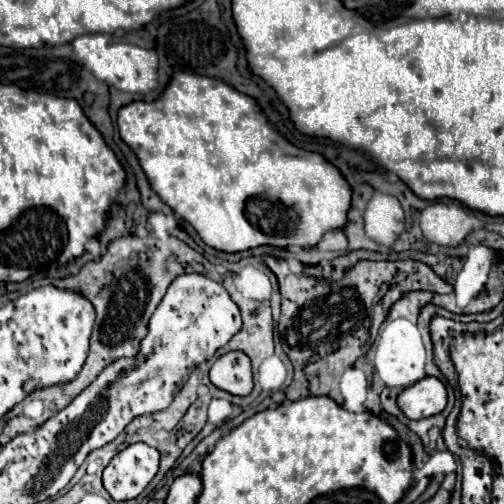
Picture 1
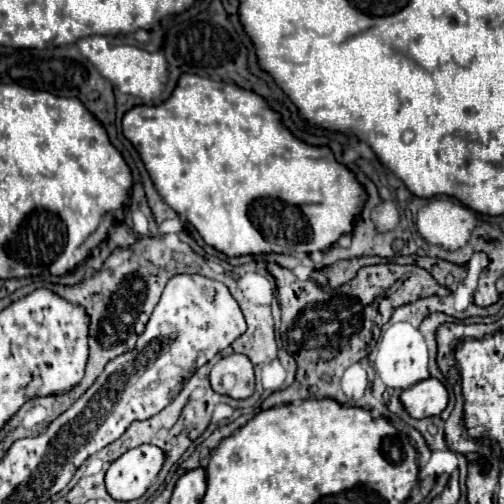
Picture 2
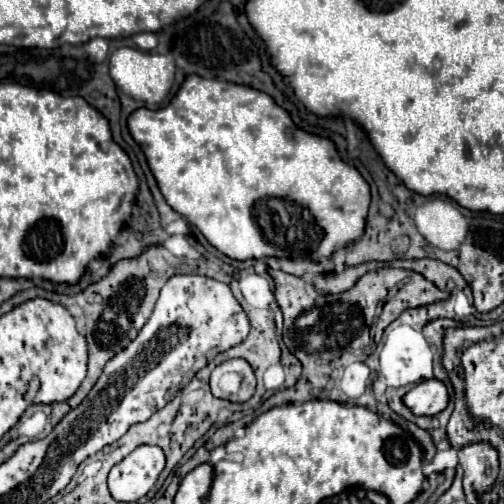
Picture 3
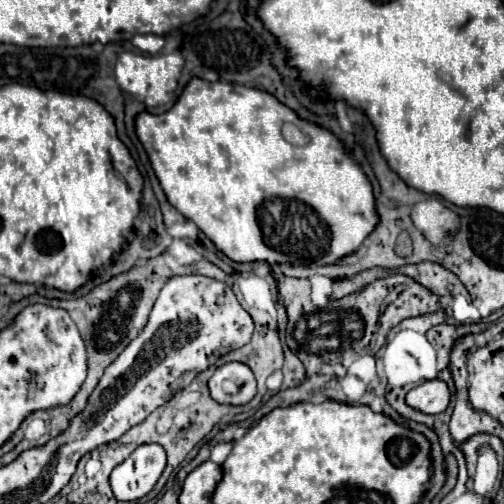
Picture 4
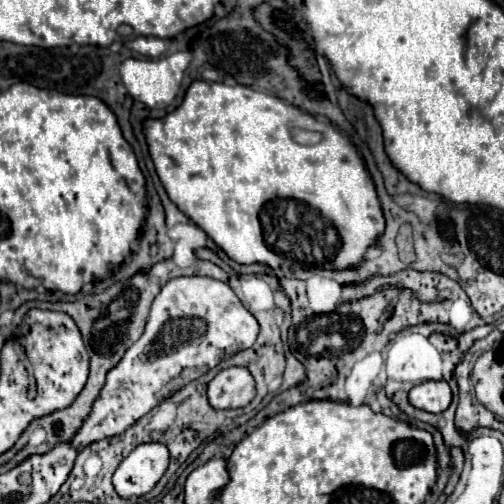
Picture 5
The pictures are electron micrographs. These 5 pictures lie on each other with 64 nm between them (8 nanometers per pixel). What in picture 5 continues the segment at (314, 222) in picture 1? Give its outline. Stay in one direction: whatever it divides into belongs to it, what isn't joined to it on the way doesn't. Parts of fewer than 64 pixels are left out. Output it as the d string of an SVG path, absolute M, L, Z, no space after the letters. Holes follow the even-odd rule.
M196 80L192 82L192 86L188 88L182 104L170 112L168 116L160 118L160 120L146 120L144 122L144 134L148 140L148 148L150 148L150 156L154 160L154 168L160 176L160 182L164 184L170 200L200 228L204 228L204 232L208 232L208 236L238 264L266 264L268 260L274 258L274 270L278 268L326 268L326 270L348 270L348 268L356 268L362 260L366 250L378 240L378 236L384 232L386 222L384 222L384 212L374 188L374 182L366 170L366 164L362 160L362 156L358 154L358 148L352 144L350 138L342 136L340 130L330 124L330 122L322 122L316 120L312 114L302 112L300 108L288 104L286 100L278 98L278 96L270 96L264 92L256 92L252 88L240 86L240 84L231 84L230 82L204 82L204 80ZM300 128L300 130L312 130L312 132L322 132L324 140L320 144L314 146L302 146L298 144L292 136L290 130Z

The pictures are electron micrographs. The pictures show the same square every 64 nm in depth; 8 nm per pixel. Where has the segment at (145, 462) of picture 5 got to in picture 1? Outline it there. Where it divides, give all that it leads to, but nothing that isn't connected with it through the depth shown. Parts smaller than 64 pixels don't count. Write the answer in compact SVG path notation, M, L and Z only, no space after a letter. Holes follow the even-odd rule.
M144 442L118 452L104 470L104 488L114 500L132 500L158 472L160 452Z

